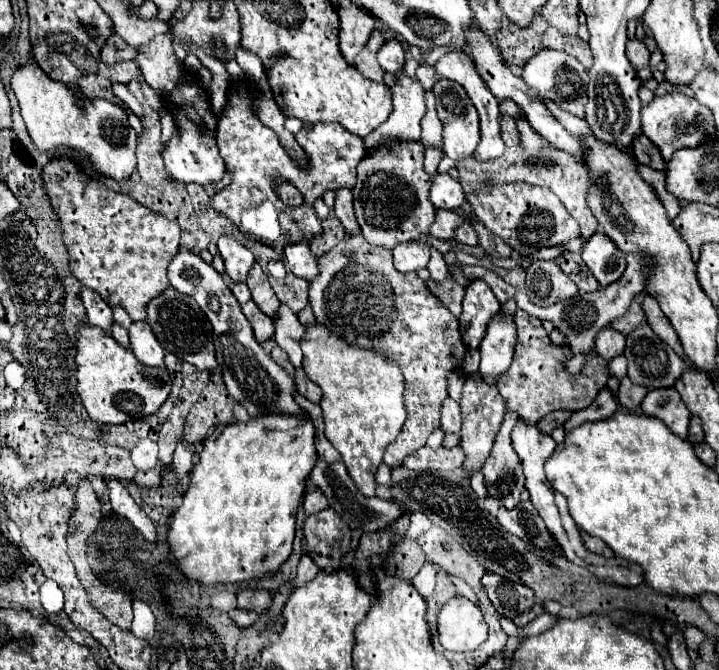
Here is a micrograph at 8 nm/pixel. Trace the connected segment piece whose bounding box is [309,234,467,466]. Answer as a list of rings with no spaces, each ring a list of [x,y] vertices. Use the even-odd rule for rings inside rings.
[[[361,234],[347,236],[345,240],[341,240],[341,244],[337,244],[337,248],[331,248],[325,256],[319,258],[319,274],[309,286],[309,302],[313,306],[317,324],[325,324],[331,330],[339,332],[349,344],[357,344],[361,348],[369,348],[397,360],[405,376],[403,404],[407,408],[407,420],[397,440],[385,450],[383,458],[385,464],[397,466],[409,452],[425,446],[427,436],[437,426],[441,426],[441,402],[447,396],[447,372],[459,368],[467,352],[459,334],[459,320],[443,306],[437,296],[429,292],[427,284],[415,272],[401,274],[393,268],[389,248],[369,246],[369,242]]]

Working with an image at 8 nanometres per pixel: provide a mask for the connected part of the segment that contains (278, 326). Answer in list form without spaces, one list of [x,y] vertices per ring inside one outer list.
[[[281,304],[277,310],[277,320],[275,322],[275,334],[273,340],[289,354],[289,360],[295,368],[301,366],[303,360],[303,352],[299,348],[299,340],[305,334],[305,326],[299,322],[297,314],[287,306]]]

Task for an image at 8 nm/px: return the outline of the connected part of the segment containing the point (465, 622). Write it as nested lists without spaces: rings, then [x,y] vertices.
[[[453,596],[437,614],[439,642],[451,652],[469,652],[487,638],[487,624],[477,604],[467,598]]]

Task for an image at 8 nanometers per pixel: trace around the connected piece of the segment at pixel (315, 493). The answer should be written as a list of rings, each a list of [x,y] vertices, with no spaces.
[[[317,488],[317,490],[311,490],[305,494],[305,500],[303,500],[303,508],[307,514],[315,514],[315,512],[321,512],[329,506],[329,502],[325,500],[325,494]]]

